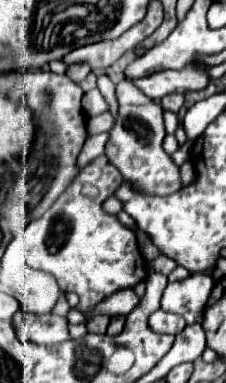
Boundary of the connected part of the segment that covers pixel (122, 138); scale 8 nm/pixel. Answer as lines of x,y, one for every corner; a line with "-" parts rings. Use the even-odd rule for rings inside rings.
122,80
116,86
116,96
118,96
120,112
110,130
110,140
106,142
108,160
122,172
126,180
164,182
164,190
180,190
182,188
180,168
162,148
164,136
166,136
164,122
162,122
162,106
146,98
128,80

